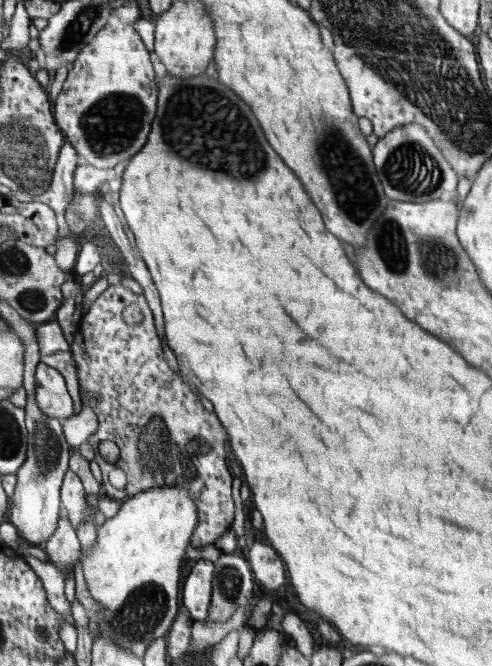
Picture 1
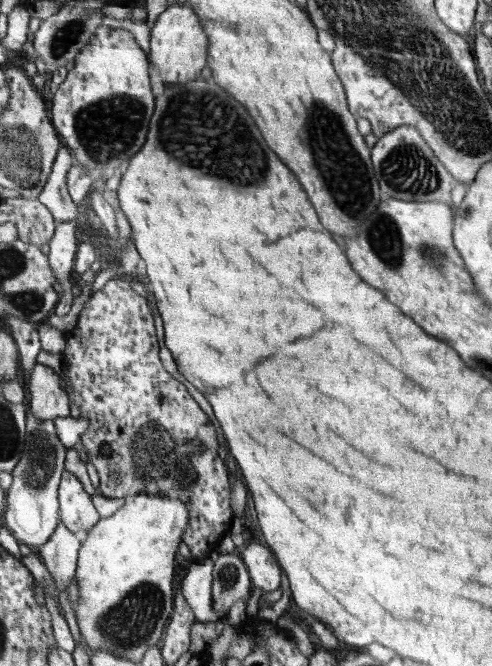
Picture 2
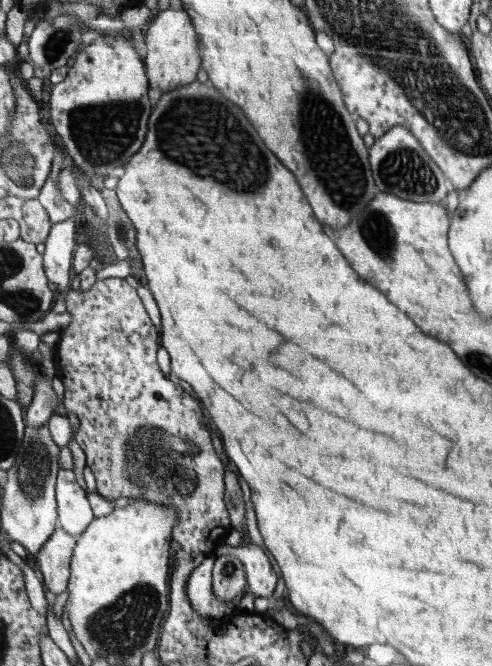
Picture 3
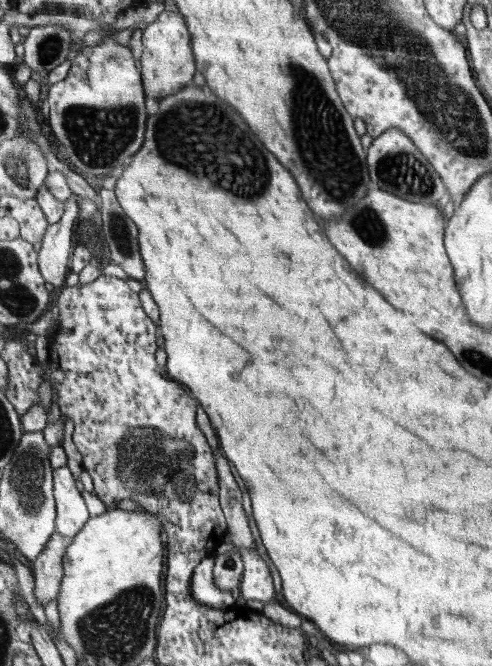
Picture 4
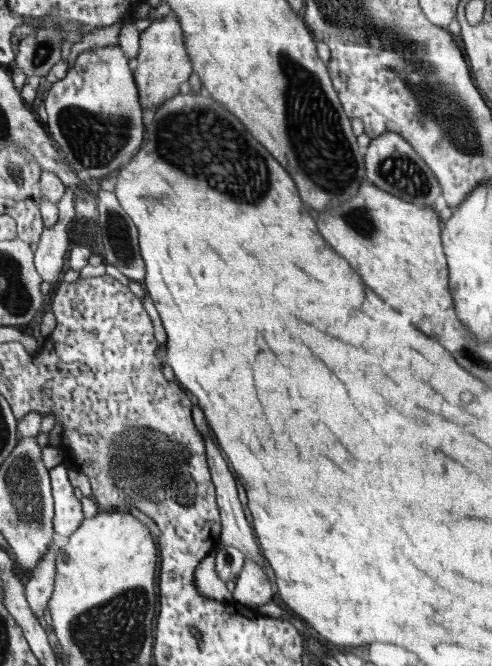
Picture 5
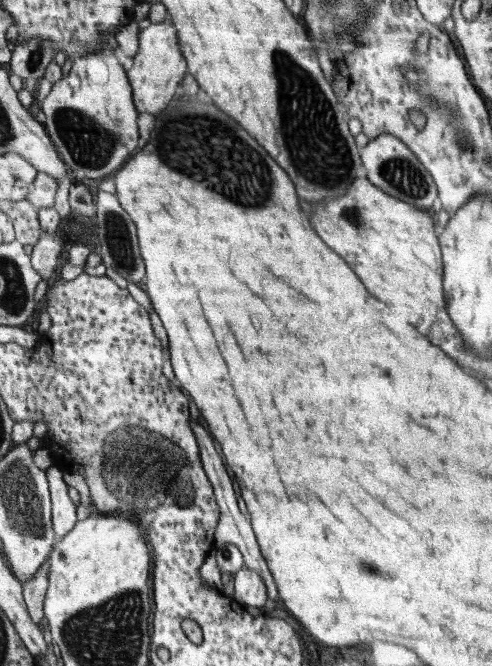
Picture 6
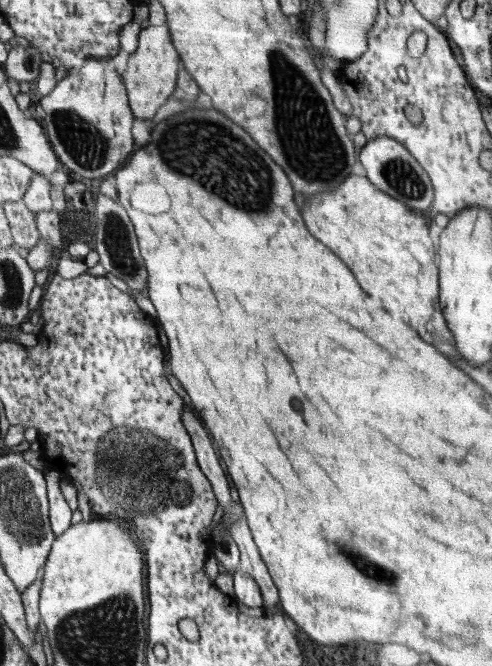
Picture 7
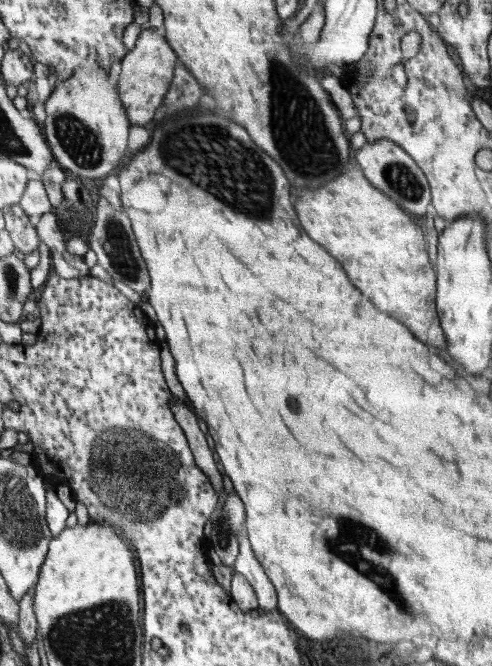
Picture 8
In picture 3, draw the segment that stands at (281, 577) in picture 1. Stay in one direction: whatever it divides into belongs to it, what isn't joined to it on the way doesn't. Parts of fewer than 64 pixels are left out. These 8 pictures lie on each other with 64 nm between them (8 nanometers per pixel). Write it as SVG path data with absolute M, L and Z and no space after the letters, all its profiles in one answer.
M254 543L238 547L226 544L222 547L221 553L236 555L242 561L247 578L245 594L272 600L272 594L278 582L278 574L274 571L268 554L262 548Z

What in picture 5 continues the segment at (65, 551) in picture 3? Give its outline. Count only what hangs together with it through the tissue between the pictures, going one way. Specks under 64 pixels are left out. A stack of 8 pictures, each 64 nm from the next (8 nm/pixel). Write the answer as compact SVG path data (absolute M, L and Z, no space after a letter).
M52 542L40 564L34 568L25 581L25 598L37 616L47 615L48 601L54 591L57 573L57 552L59 552L59 546Z

